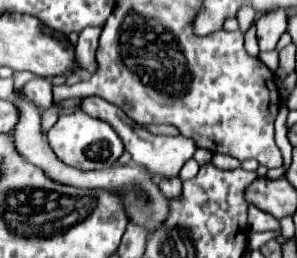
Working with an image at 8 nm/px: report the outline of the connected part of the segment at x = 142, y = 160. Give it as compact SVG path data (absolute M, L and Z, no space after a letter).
M83 97L81 103L79 103L79 109L85 111L87 115L93 115L93 117L99 117L103 121L109 121L109 125L115 129L115 133L121 137L125 149L131 153L131 159L137 163L137 165L143 165L149 169L149 173L157 175L157 177L173 177L181 171L183 163L187 159L193 157L193 153L197 151L195 147L195 141L183 137L183 135L177 135L177 137L165 137L165 135L153 135L149 133L147 129L139 129L139 125L133 125L131 119L127 119L127 115L117 107L117 105L111 105L107 101L103 101L101 97Z

